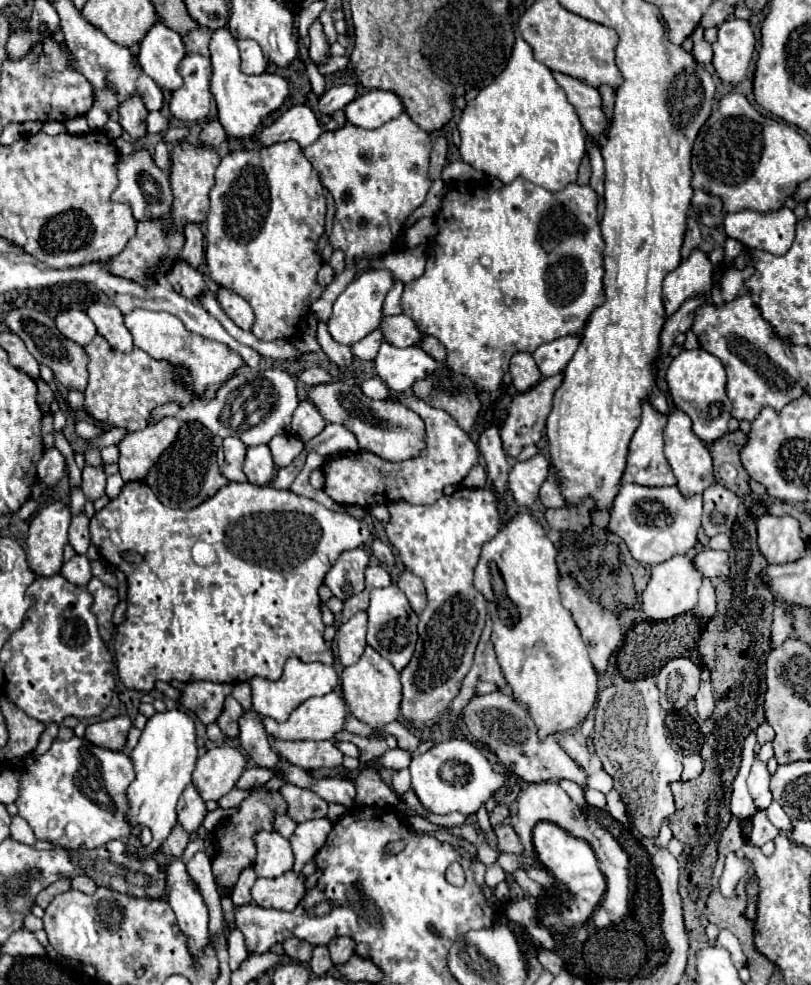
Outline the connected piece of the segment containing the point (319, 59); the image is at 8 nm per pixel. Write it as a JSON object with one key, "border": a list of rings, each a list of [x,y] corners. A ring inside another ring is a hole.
{"border":[[[316,20],[312,26],[310,26],[310,58],[316,62],[316,64],[324,64],[328,58],[330,58],[330,44],[324,36],[324,30],[322,30],[322,24],[320,20]]]}

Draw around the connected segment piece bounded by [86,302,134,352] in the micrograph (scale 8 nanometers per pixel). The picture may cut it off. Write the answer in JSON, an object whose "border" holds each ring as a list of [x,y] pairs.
{"border":[[[94,302],[88,306],[86,310],[88,318],[94,322],[96,330],[100,336],[106,338],[106,342],[122,352],[130,352],[134,348],[132,344],[132,334],[128,332],[128,328],[124,326],[122,320],[122,312],[112,306],[112,304],[102,304],[102,302]]]}

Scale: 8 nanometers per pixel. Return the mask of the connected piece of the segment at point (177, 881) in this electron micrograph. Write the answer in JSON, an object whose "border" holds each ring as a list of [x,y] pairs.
{"border":[[[162,858],[162,862],[170,882],[168,904],[176,914],[178,926],[186,936],[188,950],[198,966],[198,958],[208,948],[208,908],[200,892],[196,892],[184,862],[178,858]]]}

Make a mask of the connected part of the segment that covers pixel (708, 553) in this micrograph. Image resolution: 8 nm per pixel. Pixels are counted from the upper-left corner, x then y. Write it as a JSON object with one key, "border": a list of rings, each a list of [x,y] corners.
{"border":[[[704,548],[692,558],[694,568],[706,576],[706,578],[726,578],[728,576],[728,554],[722,550],[712,550]]]}

